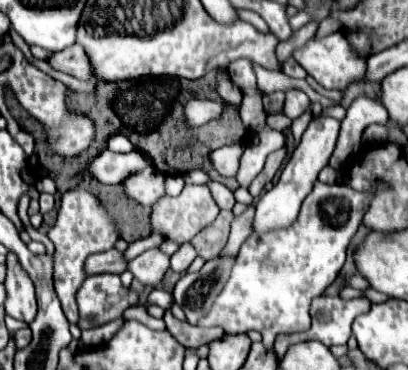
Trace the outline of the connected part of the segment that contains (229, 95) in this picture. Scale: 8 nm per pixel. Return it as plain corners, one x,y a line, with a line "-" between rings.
224,76
218,80
218,92
220,92
220,98
226,100
228,104
236,104
238,106
242,102
240,88
236,84
232,84
232,80
228,80

